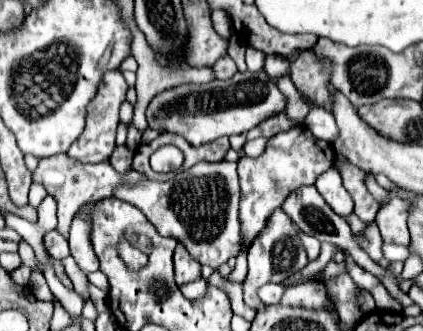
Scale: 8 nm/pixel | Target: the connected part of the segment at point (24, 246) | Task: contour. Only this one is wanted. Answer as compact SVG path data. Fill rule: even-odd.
M20 242L20 258L22 258L22 262L28 266L28 268L32 268L34 270L34 250L32 250L32 246L28 244L28 242Z

